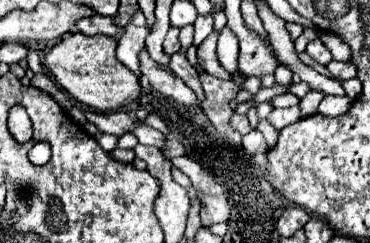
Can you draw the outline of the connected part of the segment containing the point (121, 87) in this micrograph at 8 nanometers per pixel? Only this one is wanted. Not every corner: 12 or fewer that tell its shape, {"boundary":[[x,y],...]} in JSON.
{"boundary":[[72,34],[44,58],[78,102],[114,112],[140,96],[110,36]]}

